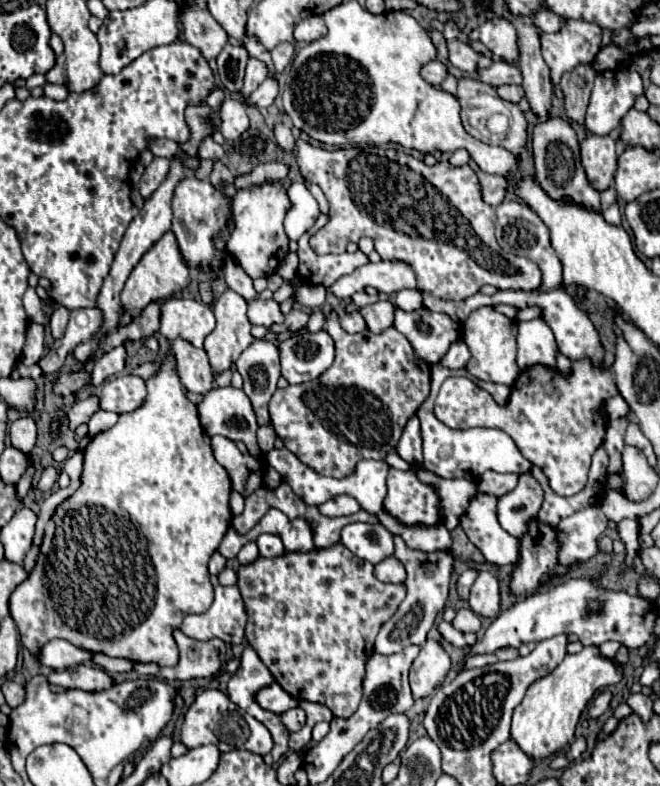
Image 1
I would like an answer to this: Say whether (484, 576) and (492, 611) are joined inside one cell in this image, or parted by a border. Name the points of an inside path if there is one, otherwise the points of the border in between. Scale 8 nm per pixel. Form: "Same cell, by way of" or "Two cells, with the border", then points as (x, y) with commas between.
Same cell, by way of (491, 590)

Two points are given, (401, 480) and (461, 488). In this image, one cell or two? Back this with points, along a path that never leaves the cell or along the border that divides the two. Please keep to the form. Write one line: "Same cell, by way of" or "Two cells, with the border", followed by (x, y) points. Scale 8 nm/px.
Two cells, with the border (416, 468), (416, 476), (419, 478), (419, 481), (425, 485), (430, 485), (437, 492), (442, 522)

